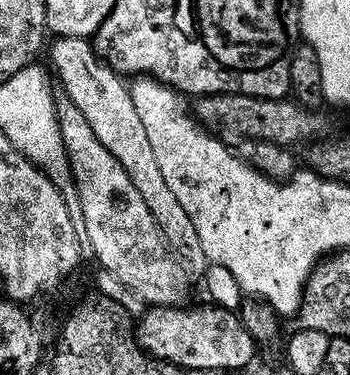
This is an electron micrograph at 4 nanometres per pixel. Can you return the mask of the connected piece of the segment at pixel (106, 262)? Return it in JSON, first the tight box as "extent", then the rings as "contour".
{"extent":[56,98,189,308],"contour":[[[66,98],[61,99],[56,105],[56,117],[64,155],[72,167],[74,185],[80,195],[82,236],[87,247],[88,244],[92,247],[99,267],[122,282],[122,286],[129,288],[141,301],[145,300],[145,305],[162,308],[183,305],[187,301],[184,299],[188,296],[189,281],[175,256],[168,251],[154,214],[150,214],[150,206],[146,206],[142,194],[138,194],[134,182],[130,182],[130,174],[126,174],[122,162],[94,138],[94,130],[90,130],[90,122],[82,118],[78,106]]]}

